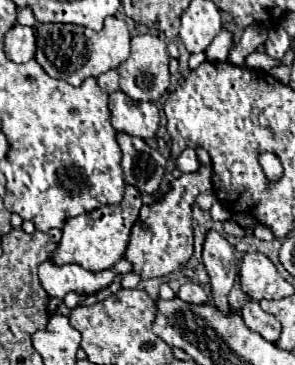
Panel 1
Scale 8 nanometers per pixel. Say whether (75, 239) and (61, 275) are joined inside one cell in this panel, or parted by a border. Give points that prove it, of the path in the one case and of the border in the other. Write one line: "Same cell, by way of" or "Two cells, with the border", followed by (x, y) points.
Two cells, with the border (51, 259), (55, 264), (60, 265), (80, 264), (91, 272), (102, 272), (103, 270), (112, 269)

